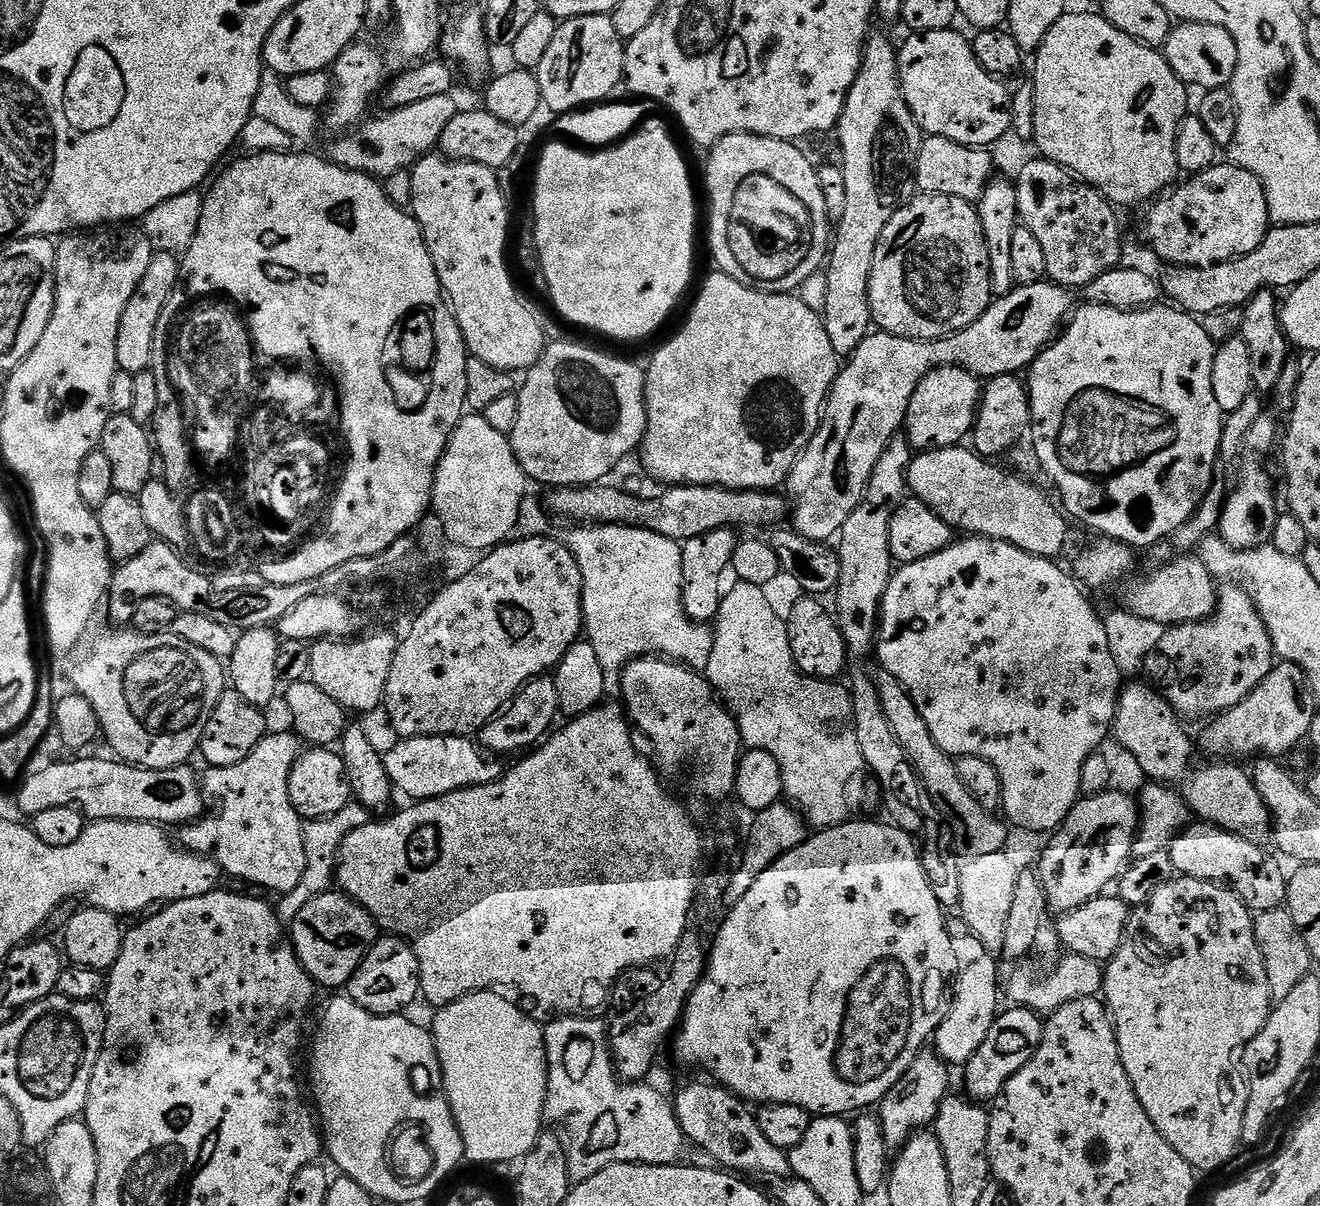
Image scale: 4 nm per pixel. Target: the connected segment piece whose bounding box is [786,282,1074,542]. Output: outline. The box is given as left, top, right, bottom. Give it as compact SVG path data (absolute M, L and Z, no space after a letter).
M1021 284L1013 288L1010 294L995 297L988 309L970 326L937 340L898 338L879 330L869 334L862 346L847 357L846 363L836 373L836 381L832 383L832 390L824 405L824 415L820 417L820 428L804 447L804 452L796 459L796 465L788 476L786 496L790 501L791 527L811 540L831 541L831 536L833 539L839 533L846 518L854 514L854 506L858 506L862 500L866 482L870 480L882 450L905 427L910 398L914 398L918 382L922 382L922 378L936 368L961 368L978 378L1020 374L1031 369L1032 363L1056 339L1062 325L1069 319L1074 308L1072 296L1073 293L1060 284Z

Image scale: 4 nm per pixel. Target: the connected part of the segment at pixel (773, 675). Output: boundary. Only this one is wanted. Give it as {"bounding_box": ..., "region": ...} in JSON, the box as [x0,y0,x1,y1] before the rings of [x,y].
{"bounding_box":[706,583,865,830],"region":[[[738,583],[730,594],[720,598],[720,605],[714,619],[714,650],[710,650],[710,662],[706,669],[706,675],[712,687],[716,689],[720,699],[728,705],[732,715],[736,717],[736,725],[740,730],[741,745],[748,750],[766,750],[770,754],[774,754],[774,758],[782,770],[784,796],[795,807],[800,809],[800,814],[805,821],[816,830],[835,828],[837,824],[843,824],[849,819],[848,808],[850,809],[850,801],[848,787],[850,787],[853,780],[857,779],[865,771],[862,749],[858,746],[858,738],[852,728],[846,726],[852,718],[852,693],[845,685],[843,688],[840,682],[816,680],[813,676],[804,675],[797,668],[794,662],[794,654],[790,654],[790,638],[788,637],[788,625],[785,617],[781,613],[780,616],[776,613],[775,606],[768,601],[768,594],[765,589],[753,584]]]}

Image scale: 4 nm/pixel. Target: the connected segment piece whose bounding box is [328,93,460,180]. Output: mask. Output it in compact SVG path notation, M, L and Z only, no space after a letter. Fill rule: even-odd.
M451 93L425 98L411 106L391 109L384 114L386 116L369 119L339 137L328 153L329 159L341 168L366 173L379 180L400 169L409 169L420 156L427 155L439 143L447 123L459 112L460 105L453 98Z

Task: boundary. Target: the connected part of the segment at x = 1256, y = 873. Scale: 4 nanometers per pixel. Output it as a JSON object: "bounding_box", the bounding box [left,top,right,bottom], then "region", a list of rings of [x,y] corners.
{"bounding_box":[1167,823,1288,914],"region":[[[1193,823],[1184,829],[1167,849],[1180,876],[1195,880],[1208,880],[1232,889],[1238,899],[1255,914],[1285,907],[1288,899],[1288,876],[1281,861],[1267,852],[1267,847],[1252,844],[1229,832],[1223,832],[1213,824]]]}

